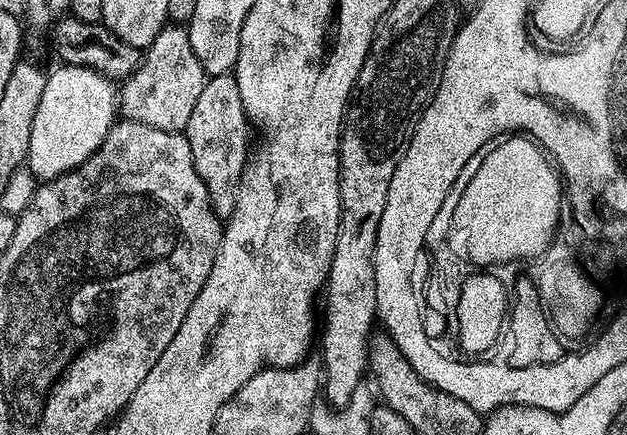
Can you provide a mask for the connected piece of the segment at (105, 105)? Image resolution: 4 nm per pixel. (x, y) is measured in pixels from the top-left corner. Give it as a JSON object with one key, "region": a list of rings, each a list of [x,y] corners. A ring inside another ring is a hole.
{"region":[[[58,64],[55,67],[54,71],[51,69],[47,73],[44,96],[40,96],[40,104],[34,113],[30,143],[26,153],[25,165],[38,180],[58,178],[62,174],[67,174],[69,170],[75,170],[92,152],[96,152],[96,148],[100,148],[100,144],[114,127],[116,115],[119,113],[118,90],[111,79],[83,66]]]}

